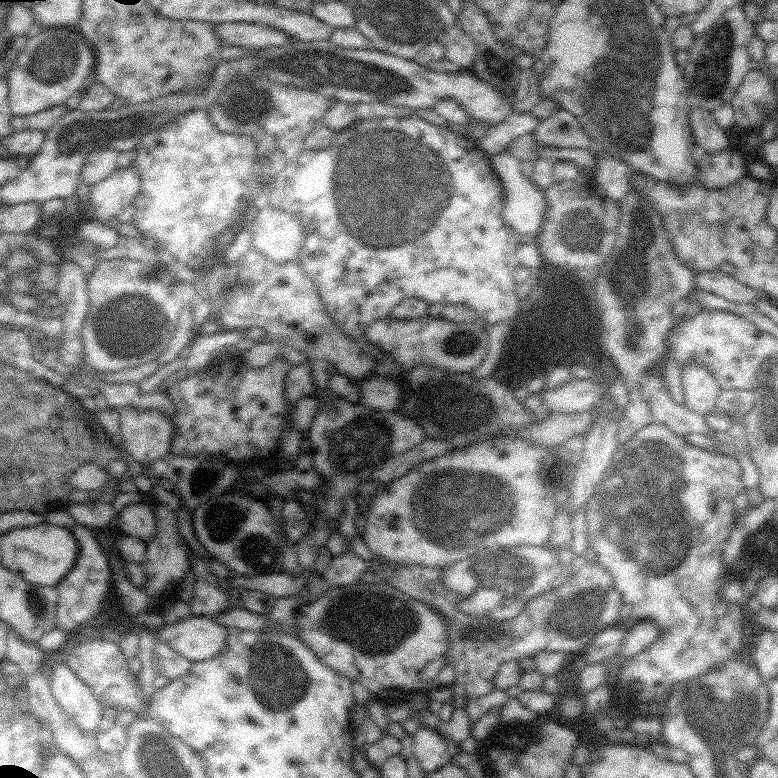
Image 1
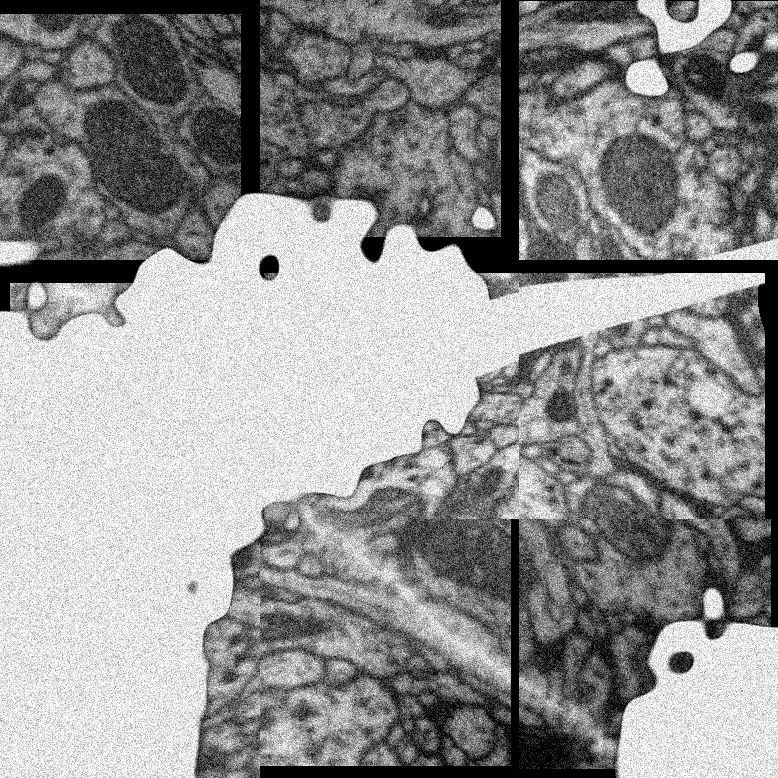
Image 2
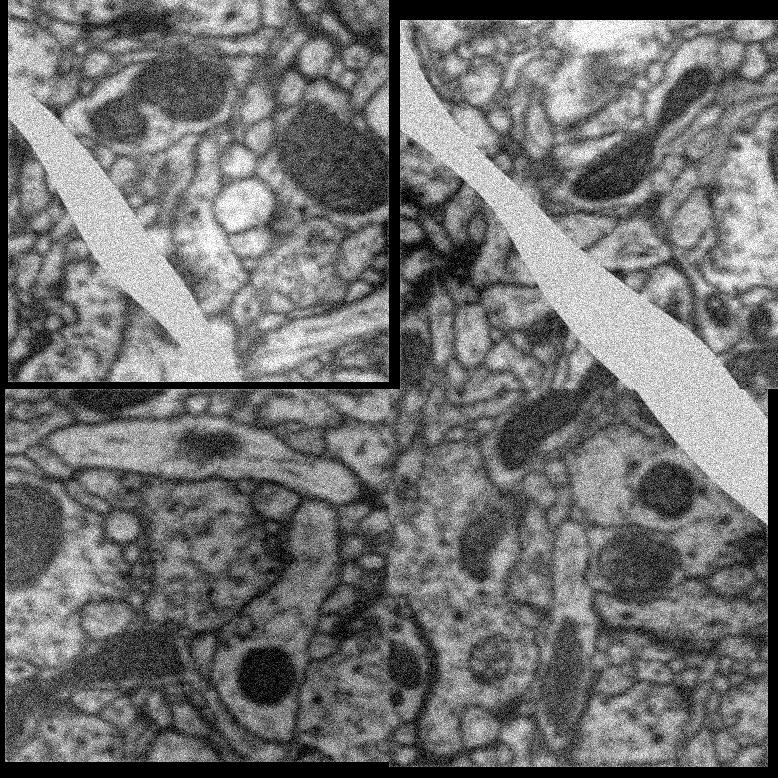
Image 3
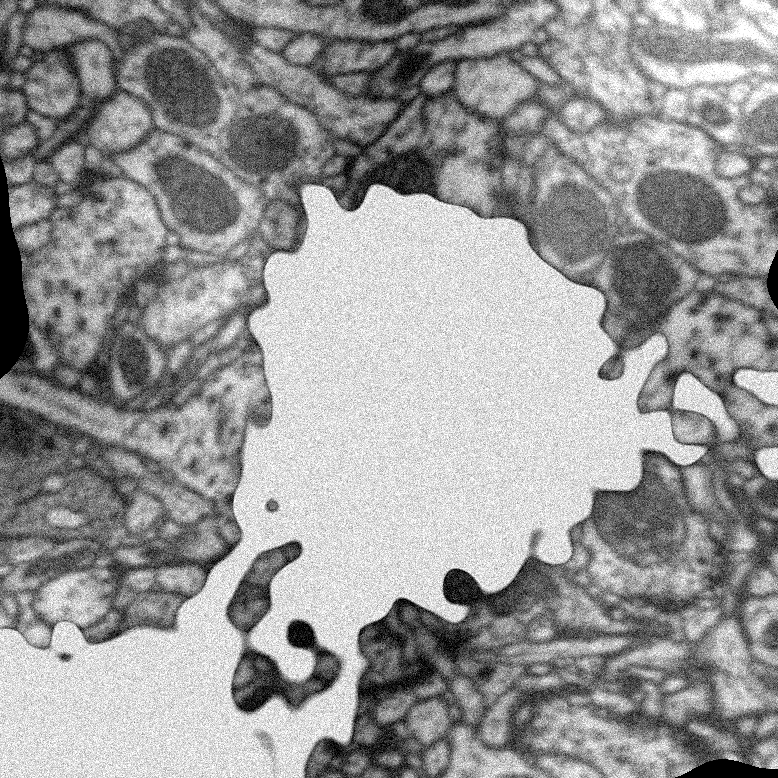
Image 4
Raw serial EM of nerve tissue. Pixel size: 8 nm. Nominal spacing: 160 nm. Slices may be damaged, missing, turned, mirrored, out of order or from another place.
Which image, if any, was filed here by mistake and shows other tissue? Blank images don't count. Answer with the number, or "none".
none

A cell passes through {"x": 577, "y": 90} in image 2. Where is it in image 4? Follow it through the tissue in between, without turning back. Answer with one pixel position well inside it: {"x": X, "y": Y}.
{"x": 581, "y": 114}

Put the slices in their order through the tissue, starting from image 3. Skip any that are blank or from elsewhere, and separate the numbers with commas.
3, 1, 4, 2

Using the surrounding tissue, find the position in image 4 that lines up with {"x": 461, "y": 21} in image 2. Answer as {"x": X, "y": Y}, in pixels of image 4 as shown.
{"x": 518, "y": 21}

